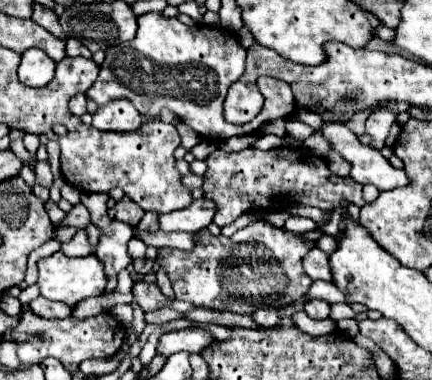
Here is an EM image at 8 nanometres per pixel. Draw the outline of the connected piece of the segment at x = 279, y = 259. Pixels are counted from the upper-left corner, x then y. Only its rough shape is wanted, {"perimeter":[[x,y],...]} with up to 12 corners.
{"perimeter":[[256,221],[162,249],[176,299],[252,315],[308,293],[312,241]]}

